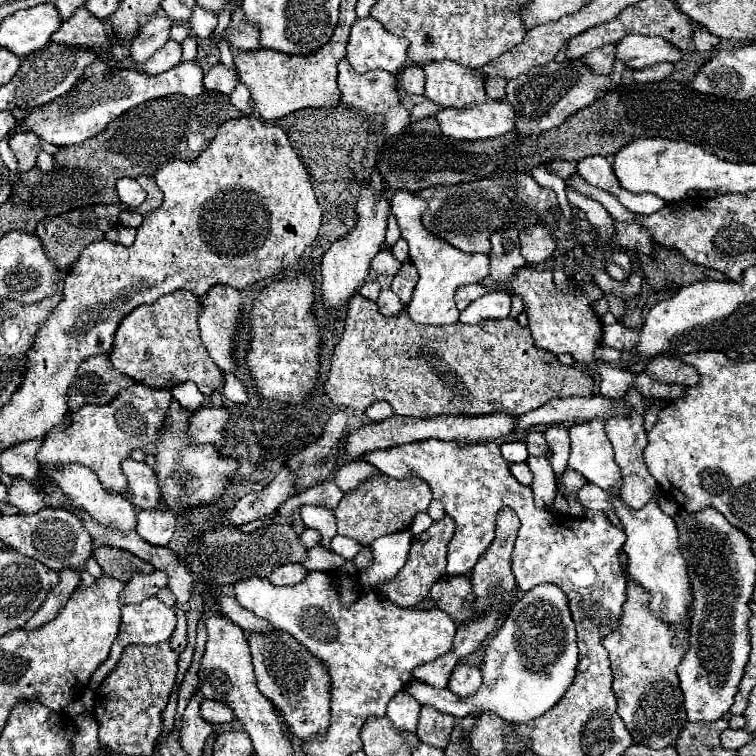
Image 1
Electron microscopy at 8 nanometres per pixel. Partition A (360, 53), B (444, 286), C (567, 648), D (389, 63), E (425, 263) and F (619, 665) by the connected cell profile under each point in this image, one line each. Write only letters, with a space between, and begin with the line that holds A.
A D
B E
C
F

